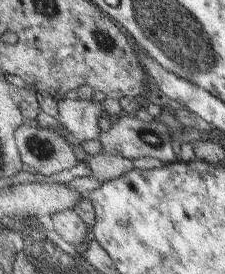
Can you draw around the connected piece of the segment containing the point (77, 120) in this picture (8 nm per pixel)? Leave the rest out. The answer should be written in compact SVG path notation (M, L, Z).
M59 99L58 115L62 118L64 128L80 142L100 139L99 118L106 114L104 102L95 99Z

